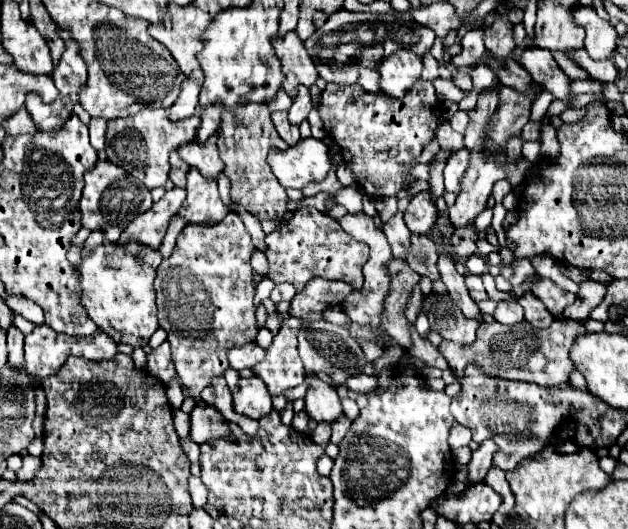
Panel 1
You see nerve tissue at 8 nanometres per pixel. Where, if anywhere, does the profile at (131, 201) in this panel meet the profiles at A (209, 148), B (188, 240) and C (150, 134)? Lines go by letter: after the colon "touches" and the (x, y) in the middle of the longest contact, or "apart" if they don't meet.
A: apart
B: apart
C: touches (123, 166)

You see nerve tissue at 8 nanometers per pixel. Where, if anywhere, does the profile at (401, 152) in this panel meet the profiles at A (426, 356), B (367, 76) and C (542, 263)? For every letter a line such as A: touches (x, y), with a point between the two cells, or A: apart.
A: apart
B: touches (365, 89)
C: apart

